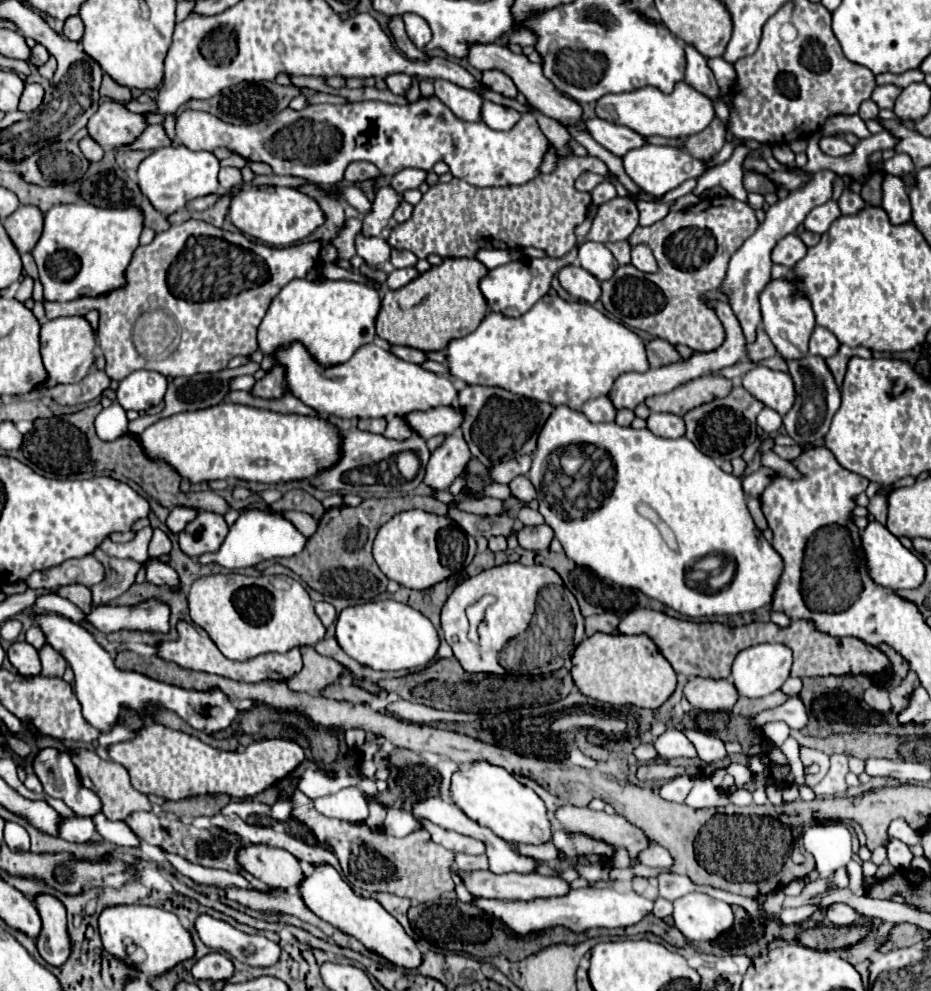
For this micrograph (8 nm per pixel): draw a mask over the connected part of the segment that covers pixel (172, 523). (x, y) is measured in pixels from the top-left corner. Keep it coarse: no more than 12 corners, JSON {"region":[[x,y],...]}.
{"region":[[172,508],[166,524],[170,532],[184,530],[198,516],[196,508]]}

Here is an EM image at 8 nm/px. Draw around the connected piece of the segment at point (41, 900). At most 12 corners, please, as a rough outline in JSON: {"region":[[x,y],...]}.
{"region":[[52,894],[34,896],[42,918],[38,952],[60,966],[70,956],[66,908]]}

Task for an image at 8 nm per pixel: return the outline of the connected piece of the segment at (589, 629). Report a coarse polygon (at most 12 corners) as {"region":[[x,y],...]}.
{"region":[[616,614],[586,618],[586,636],[596,632],[616,634],[620,618]]}

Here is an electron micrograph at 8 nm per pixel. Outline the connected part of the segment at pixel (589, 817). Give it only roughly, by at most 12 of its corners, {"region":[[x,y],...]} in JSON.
{"region":[[562,806],[556,818],[568,832],[584,832],[632,860],[648,836],[620,814]]}

